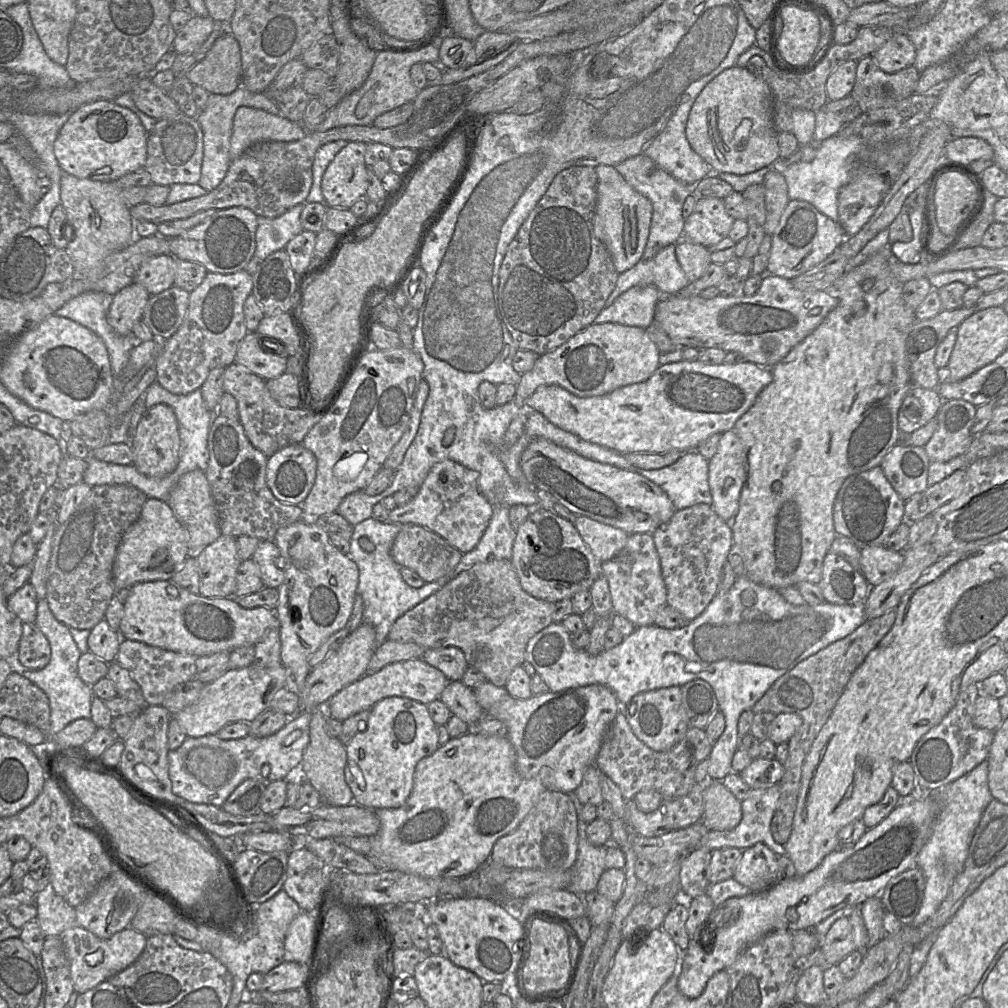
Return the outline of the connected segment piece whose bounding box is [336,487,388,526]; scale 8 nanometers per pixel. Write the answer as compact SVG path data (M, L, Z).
M388 487L378 495L368 495L357 491L347 495L339 504L337 513L344 517L352 526L372 517L372 508L386 498Z

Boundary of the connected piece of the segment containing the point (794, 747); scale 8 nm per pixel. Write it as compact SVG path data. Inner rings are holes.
M889 610L882 616L867 620L852 634L828 645L779 677L751 709L754 714L795 713L802 719L800 728L787 742L788 757L784 763L783 777L778 783L780 798L771 821L772 836L777 843L784 845L790 837L800 791L802 766L814 740L829 719L851 676L891 630L895 620L896 610Z

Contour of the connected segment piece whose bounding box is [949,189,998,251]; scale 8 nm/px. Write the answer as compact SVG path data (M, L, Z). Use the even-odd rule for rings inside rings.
M984 189L984 201L980 210L956 241L949 247L949 250L960 250L981 245L984 233L995 221L994 205L997 200L997 196Z

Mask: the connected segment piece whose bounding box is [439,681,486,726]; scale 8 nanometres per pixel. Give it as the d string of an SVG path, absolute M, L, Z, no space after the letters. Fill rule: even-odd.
M450 681L442 691L439 700L453 715L470 726L475 726L486 714L478 703L473 689L461 681Z

